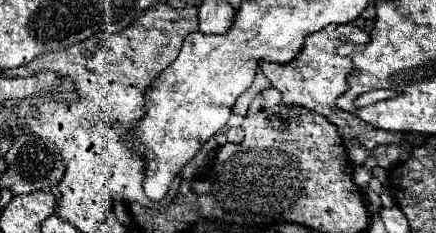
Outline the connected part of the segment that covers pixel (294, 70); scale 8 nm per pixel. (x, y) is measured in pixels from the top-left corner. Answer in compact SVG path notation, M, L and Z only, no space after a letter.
M353 23L347 25L329 25L319 33L313 33L303 47L303 53L293 61L294 65L278 65L269 62L260 62L259 67L265 73L265 77L271 81L275 89L281 91L283 103L289 107L305 107L307 111L317 111L325 115L333 125L339 129L339 137L347 139L353 137L357 139L365 149L373 151L377 145L401 145L397 133L379 133L379 129L371 129L371 125L355 125L355 115L345 113L337 107L337 97L341 97L347 89L347 75L354 71L354 65L351 59L339 59L337 57L337 47L343 43L367 43L369 35L363 33L359 27Z

